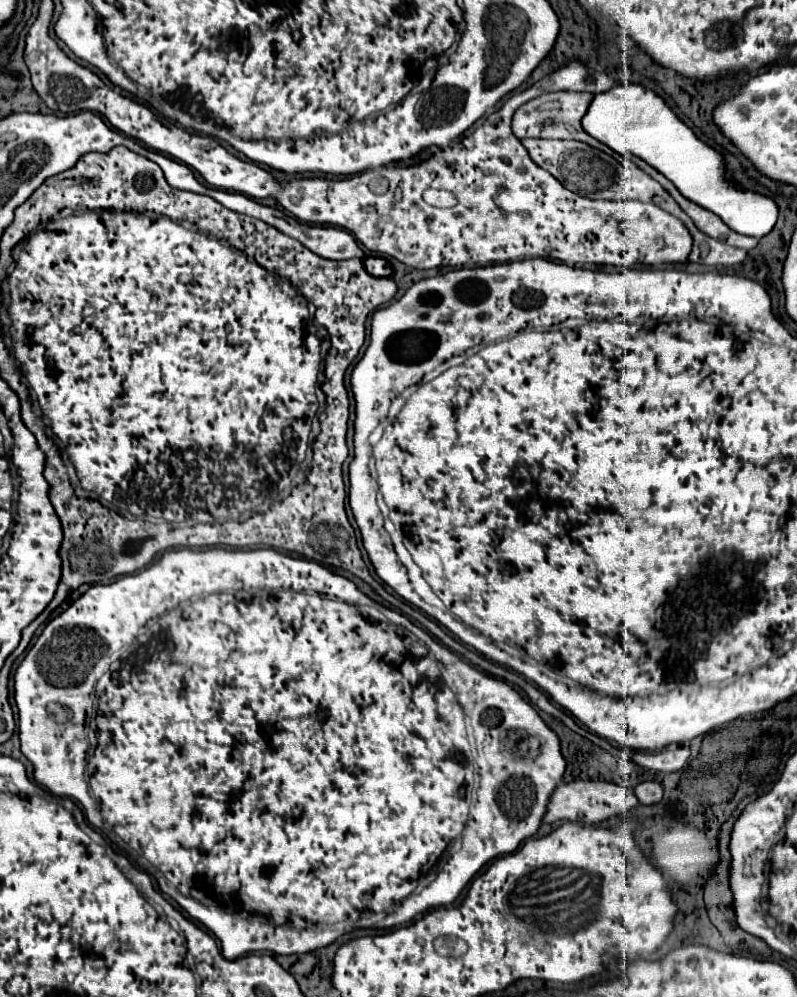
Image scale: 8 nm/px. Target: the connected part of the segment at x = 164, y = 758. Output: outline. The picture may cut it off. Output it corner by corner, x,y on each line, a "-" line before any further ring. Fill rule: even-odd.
183,548
183,550
171,550
171,552
165,552
165,554
163,554
163,556
161,556
161,558
159,558
159,560
157,560
157,562
155,562
155,564
151,564
151,566
149,566
149,568
145,568
145,570
141,570
141,572
137,572
137,574
131,574
131,576
121,576
121,578
117,578
117,580
115,580
115,582
111,582
111,584
103,584
103,586
101,586
101,584
97,584
97,586
91,586
91,588
89,588
89,590
87,590
87,592
85,592
85,594
83,594
83,596
81,596
81,598
79,598
79,600
75,600
75,602
73,602
73,604
71,604
71,606
69,606
69,608
67,608
67,610
65,610
65,612
61,612
61,614
59,614
59,616
57,616
57,618
53,618
53,620
51,620
51,622
49,622
49,624
47,624
47,626
45,626
45,630
43,630
43,632
41,632
41,636
39,636
39,638
37,638
37,642
35,642
35,644
33,644
33,648
31,648
31,650
29,650
29,652
27,652
27,656
25,656
25,658
23,658
23,662
21,662
21,664
19,664
19,668
17,668
17,672
15,672
15,704
17,704
17,710
19,710
19,738
21,738
21,752
23,752
23,754
25,754
25,758
27,758
27,760
29,760
29,762
31,762
31,764
33,764
33,778
35,778
35,780
36,780
36,782
37,782
37,783
38,783
38,784
40,784
40,785
41,785
41,786
42,786
42,787
44,787
44,788
46,788
46,789
47,789
47,790
48,790
48,791
49,791
49,792
50,792
50,793
51,793
51,794
53,794
53,795
55,795
55,796
71,796
71,798
75,798
75,800
77,800
77,802
81,802
81,806
83,806
83,808
85,808
85,812
87,812
87,820
89,820
89,822
91,822
91,824
93,824
93,826
95,826
95,828
99,828
99,830
103,830
103,834
105,834
105,836
107,836
107,838
109,838
109,840
111,840
111,842
113,842
113,844
115,844
115,846
117,846
117,848
119,848
119,850
121,850
121,852
127,852
127,856
129,856
129,858
135,858
135,856
137,856
137,866
139,866
139,868
141,868
141,864
143,864
143,868
145,868
145,870
147,870
147,872
149,872
149,874
159,874
159,878
157,878
157,880
159,880
159,888
161,888
161,892
163,892
163,894
167,894
167,896
171,896
171,898
173,898
173,900
175,900
175,902
177,902
177,904
179,904
179,906
181,906
181,908
183,908
183,910
185,910
185,912
187,912
187,914
189,914
189,916
191,916
191,918
195,918
195,920
197,920
197,922
201,922
201,924
203,924
203,926
205,926
205,928
207,928
207,930
211,930
211,932
213,932
213,934
215,934
215,938
217,938
217,940
219,940
219,942
221,942
221,952
223,952
223,956
225,956
225,958
227,958
227,960
235,960
235,958
239,958
239,956
243,956
243,954
247,954
247,952
273,952
273,954
305,954
305,952
311,952
311,950
315,950
315,948
323,948
323,946
327,946
327,944
331,944
331,942
333,942
333,940
335,940
335,938
339,938
339,936
342,936
342,935
343,935
343,934
345,934
345,933
348,933
348,932
350,932
350,931
352,931
352,930
354,930
354,929
355,929
355,928
356,928
356,927
358,927
358,928
366,928
366,929
367,929
367,928
374,928
374,927
375,927
375,924
376,924
376,923
377,923
377,922
378,922
378,921
379,921
379,920
381,920
381,919
383,919
383,918
384,918
384,917
385,917
385,915
386,915
386,913
375,913
375,912
389,912
389,910
393,910
393,908
396,908
396,909
395,909
395,910
394,910
394,911
393,911
393,912
391,912
391,913
389,913
389,914
388,914
388,915
386,915
386,917
385,917
385,918
384,918
384,919
383,919
383,920
382,920
382,921
381,921
381,922
379,922
379,923
377,923
377,927
379,927
379,928
388,928
388,929
390,929
390,928
398,928
398,927
402,927
402,926
405,926
405,925
407,925
407,924
408,924
408,923
409,923
409,922
411,922
411,921
413,921
413,920
414,920
414,919
415,919
415,918
416,918
416,917
418,917
418,916
419,916
419,915
420,915
420,914
423,914
423,912
427,912
427,910
429,910
429,908
433,908
433,906
447,906
447,904
451,904
451,902
455,902
455,898
457,898
457,896
459,896
459,894
461,894
461,890
463,890
463,888
465,888
465,886
467,886
467,884
469,884
469,880
471,880
471,878
473,878
473,876
475,876
475,874
477,874
477,872
479,872
479,870
481,870
481,868
483,868
483,866
485,866
485,864
487,864
487,862
489,862
489,860
493,860
493,858
497,858
497,856
503,856
503,854
511,854
511,852
515,852
515,850
517,850
517,846
519,846
519,844
521,844
521,842
523,842
523,840
525,840
525,838
531,838
531,836
533,836
533,834
535,834
535,832
537,832
537,828
539,828
539,824
541,824
541,818
543,818
543,814
545,814
545,810
547,810
547,800
549,800
549,796
551,796
551,792
553,792
553,790
555,790
555,788
557,788
557,786
559,786
559,784
561,784
561,778
563,778
563,772
565,772
565,760
563,760
563,756
561,756
561,748
559,748
559,738
557,738
557,736
555,736
555,732
553,732
553,730
549,730
549,728
547,728
547,726
545,726
545,722
543,722
543,720
541,720
541,718
539,718
539,714
537,714
537,712
535,712
535,710
533,710
533,706
531,706
531,704
529,704
529,702
525,702
525,700
523,700
523,698
521,698
521,694
519,694
519,692
517,692
517,690
513,690
513,688
511,688
511,686
509,686
509,684
507,684
507,682
503,682
503,680
495,680
495,678
491,678
491,676
487,676
487,674
485,674
485,672
479,672
479,670
477,670
477,668
473,668
473,666
469,666
469,664
467,664
467,662
465,662
465,660
461,660
461,658
459,658
459,656
457,656
457,654
455,654
455,652
449,652
449,650
447,650
447,648
445,648
445,646
441,646
441,644
439,644
439,642
435,642
435,640
433,640
433,638
431,638
431,636
429,636
429,634
427,634
427,632
425,632
425,630
421,630
421,628
417,628
417,624
415,624
415,623
414,623
414,622
412,622
412,621
411,621
411,620
410,620
410,619
409,619
409,618
408,618
408,617
407,617
407,616
405,616
405,615
404,615
404,614
399,614
399,612
395,612
395,610
389,610
389,622
377,622
377,620
371,620
371,618
365,618
365,616
363,616
363,614
361,614
361,612
359,612
359,610
357,610
357,606
353,606
353,604
347,604
347,602
353,602
353,604
373,604
373,606
377,606
377,604
375,604
375,602
373,602
373,600
369,600
369,598
367,598
367,596
365,596
365,594
363,594
363,592
359,592
359,588
357,588
357,586
355,586
355,584
353,584
353,582
349,582
349,580
347,580
347,578
343,578
343,576
337,576
337,574
333,574
333,572
331,572
331,570
327,570
327,568
325,568
325,566
321,566
321,564
317,564
317,562
311,562
311,560
305,560
305,558
295,558
295,556
287,556
287,554
281,554
281,552
277,552
277,550
273,550
273,548
255,548
255,550
223,550
223,548
209,548
209,550
193,550
193,548
-
105,646
107,646
107,652
109,652
109,654
113,654
113,650
117,650
117,646
129,646
129,648
125,648
125,650
123,650
123,652
121,652
121,656
119,656
119,658
117,658
117,660
115,660
115,658
113,658
113,662
111,662
111,666
109,666
109,670
107,670
107,672
105,672
105,670
103,670
103,666
99,666
99,660
97,660
97,654
101,654
101,656
105,656
-
437,662
439,662
439,664
443,664
443,666
445,666
445,668
447,668
447,672
449,672
449,674
451,674
451,676
453,676
453,678
446,678
446,671
445,671
445,669
444,669
444,668
443,668
443,666
442,666
442,665
441,665
441,666
440,666
440,678
439,678
439,666
437,666
-
97,668
99,668
99,670
101,670
101,672
105,672
105,674
103,674
103,676
101,676
101,678
99,678
99,682
97,682
97,690
95,690
95,674
97,674
97,672
99,672
99,670
97,670
-
117,686
129,686
129,694
121,694
121,690
117,690
-
85,720
87,720
87,730
89,730
89,738
91,738
91,746
95,746
95,744
97,744
97,742
99,742
99,744
103,744
103,742
104,742
104,743
106,743
106,746
101,746
101,748
91,748
91,750
89,750
89,742
85,742
-
503,730
525,730
525,732
527,732
527,734
533,734
533,736
537,736
537,738
539,738
539,740
543,740
543,742
541,742
541,754
539,754
539,756
537,756
537,758
533,758
533,760
523,760
523,758
513,758
513,756
503,756
503,754
501,754
501,750
499,750
499,742
501,742
501,732
503,732
-
425,742
429,742
429,750
427,750
427,752
425,752
425,754
423,754
423,752
421,752
421,746
425,746
-
85,768
87,768
87,770
89,770
89,786
91,786
91,790
93,790
93,798
91,798
91,796
89,796
89,790
87,790
87,782
85,782
85,776
83,776
83,770
85,770
-
385,786
395,786
395,790
393,790
393,792
391,792
391,802
389,802
389,800
387,800
387,804
385,804
-
363,822
365,822
365,850
361,850
361,846
357,846
357,850
353,850
353,846
347,846
347,838
351,838
351,836
349,836
349,834
361,834
361,832
355,832
355,830
359,830
359,826
361,826
361,824
363,824

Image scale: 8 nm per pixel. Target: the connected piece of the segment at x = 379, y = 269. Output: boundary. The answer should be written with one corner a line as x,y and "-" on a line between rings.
369,256
363,260
367,272
375,278
389,278
391,276
391,264
385,258
377,258
377,256

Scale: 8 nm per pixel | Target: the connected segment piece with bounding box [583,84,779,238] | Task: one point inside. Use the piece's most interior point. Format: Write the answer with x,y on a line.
634,121

